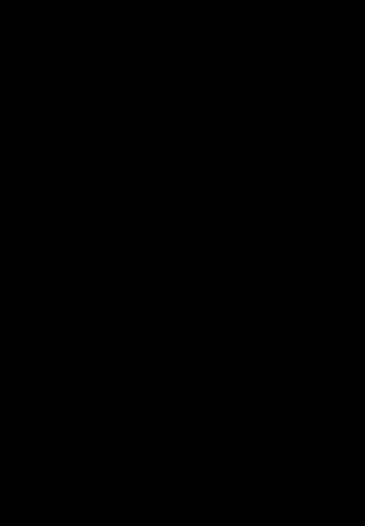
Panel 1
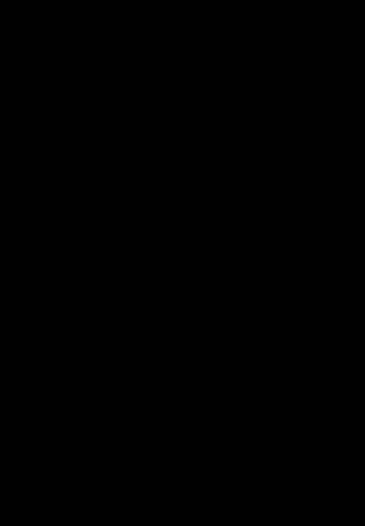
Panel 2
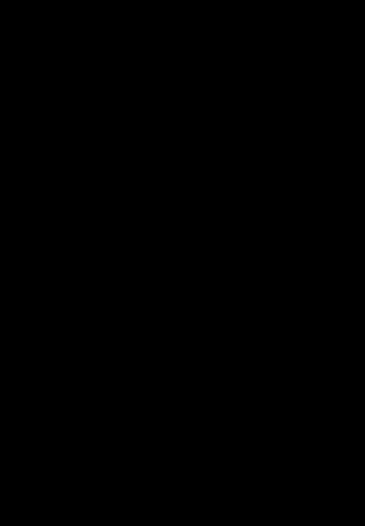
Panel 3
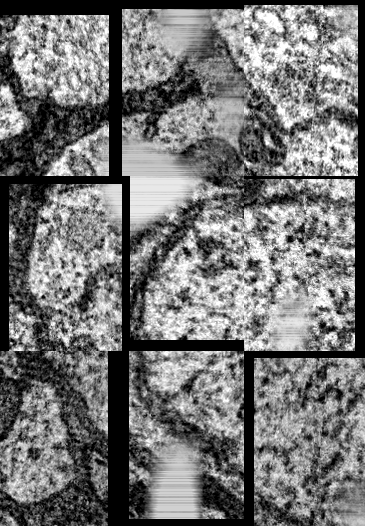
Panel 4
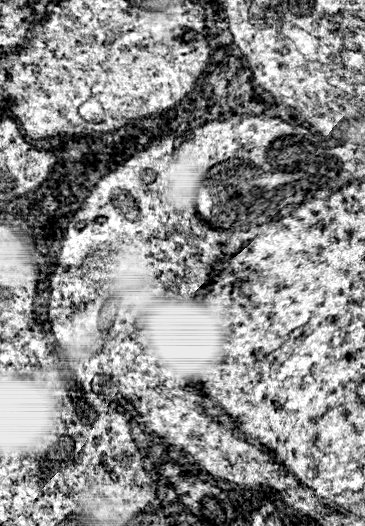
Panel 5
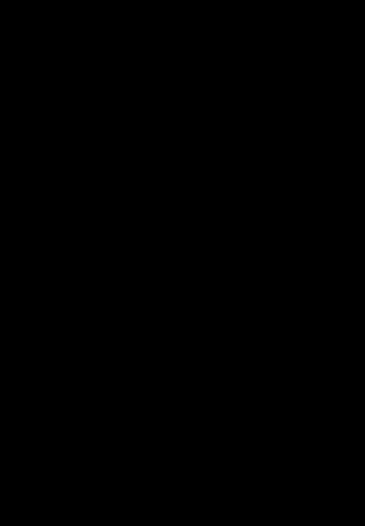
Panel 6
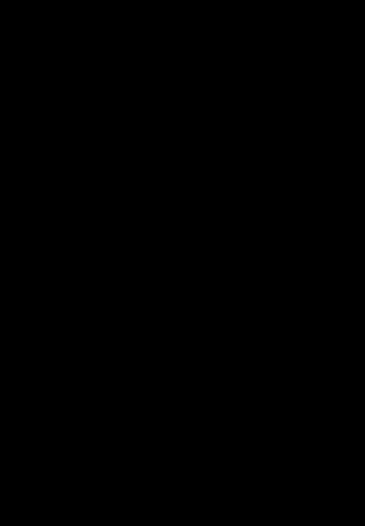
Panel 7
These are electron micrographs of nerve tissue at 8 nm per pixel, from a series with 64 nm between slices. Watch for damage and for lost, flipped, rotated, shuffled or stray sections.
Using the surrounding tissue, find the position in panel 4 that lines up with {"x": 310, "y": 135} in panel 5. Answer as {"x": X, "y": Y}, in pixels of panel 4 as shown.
{"x": 269, "y": 122}

